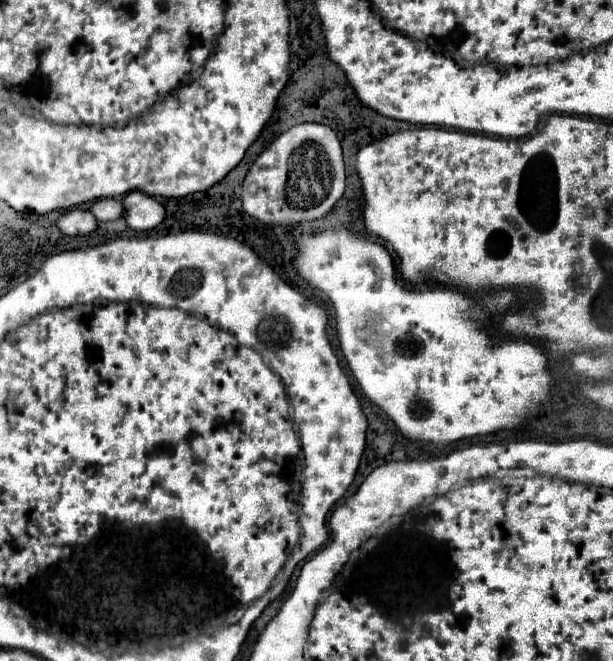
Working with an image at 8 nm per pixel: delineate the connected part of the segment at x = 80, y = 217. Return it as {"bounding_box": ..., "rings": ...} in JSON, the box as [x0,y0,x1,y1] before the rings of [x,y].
{"bounding_box":[57,209,97,235],"rings":[[[73,209],[67,211],[59,221],[57,221],[59,229],[65,235],[89,235],[91,231],[97,229],[97,219],[93,217],[91,211],[83,211],[83,209]]]}

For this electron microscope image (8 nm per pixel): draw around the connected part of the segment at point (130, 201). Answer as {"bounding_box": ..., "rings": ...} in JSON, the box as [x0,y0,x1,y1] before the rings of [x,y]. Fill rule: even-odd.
{"bounding_box":[123,191,165,231],"rings":[[[133,191],[123,199],[125,207],[125,221],[135,231],[147,231],[155,229],[165,219],[165,209],[161,203],[157,203],[153,197]]]}

